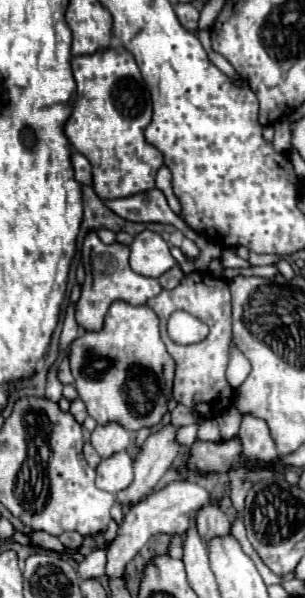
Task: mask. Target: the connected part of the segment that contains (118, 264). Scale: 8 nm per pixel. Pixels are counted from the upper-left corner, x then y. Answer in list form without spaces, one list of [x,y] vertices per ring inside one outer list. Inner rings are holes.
[[[90,232],[84,240],[84,248],[82,250],[92,250],[94,256],[92,256],[92,264],[86,266],[90,268],[90,274],[86,276],[86,284],[84,284],[84,290],[82,290],[82,296],[76,304],[76,320],[82,328],[86,330],[98,330],[102,328],[102,322],[104,322],[104,316],[110,308],[110,304],[114,300],[124,300],[128,304],[144,304],[146,300],[154,298],[162,288],[160,284],[156,282],[156,278],[148,278],[148,276],[142,276],[142,274],[136,274],[130,264],[128,264],[128,256],[130,256],[130,248],[120,244],[120,242],[114,242],[114,244],[104,244],[96,232]]]

